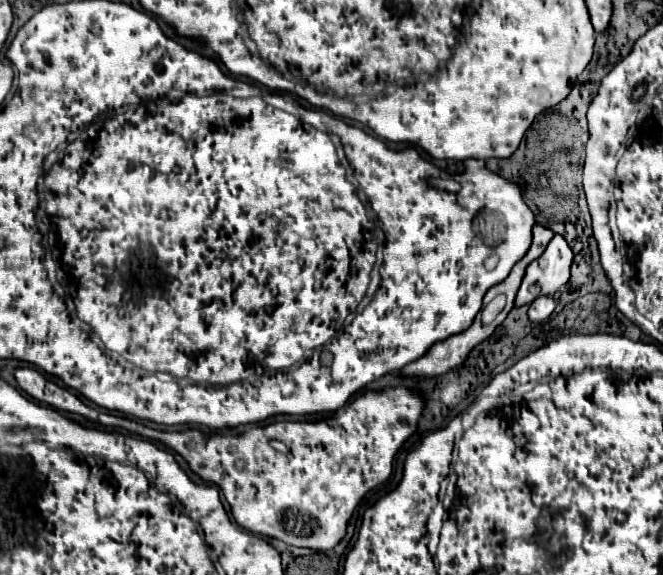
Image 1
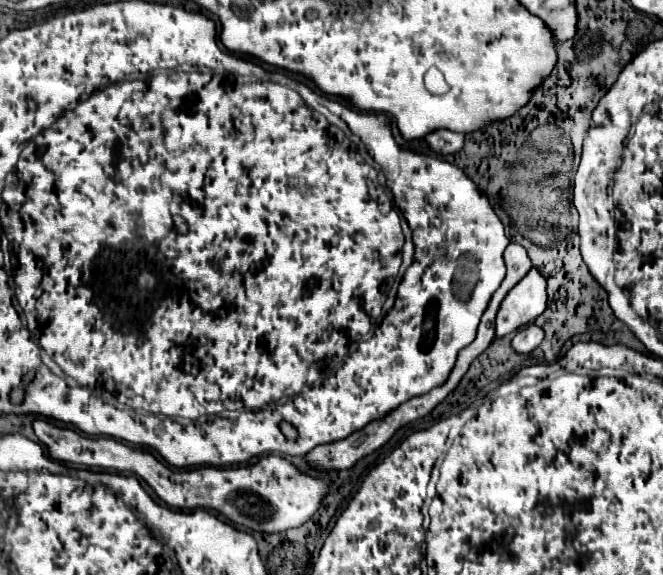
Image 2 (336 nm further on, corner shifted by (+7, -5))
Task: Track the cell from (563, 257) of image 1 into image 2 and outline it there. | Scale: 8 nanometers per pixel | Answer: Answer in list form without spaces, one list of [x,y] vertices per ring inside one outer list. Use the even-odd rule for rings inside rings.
[[[532,267],[504,297],[496,315],[496,337],[504,337],[528,323],[534,323],[534,319],[544,313],[546,301],[546,279],[536,267]]]

